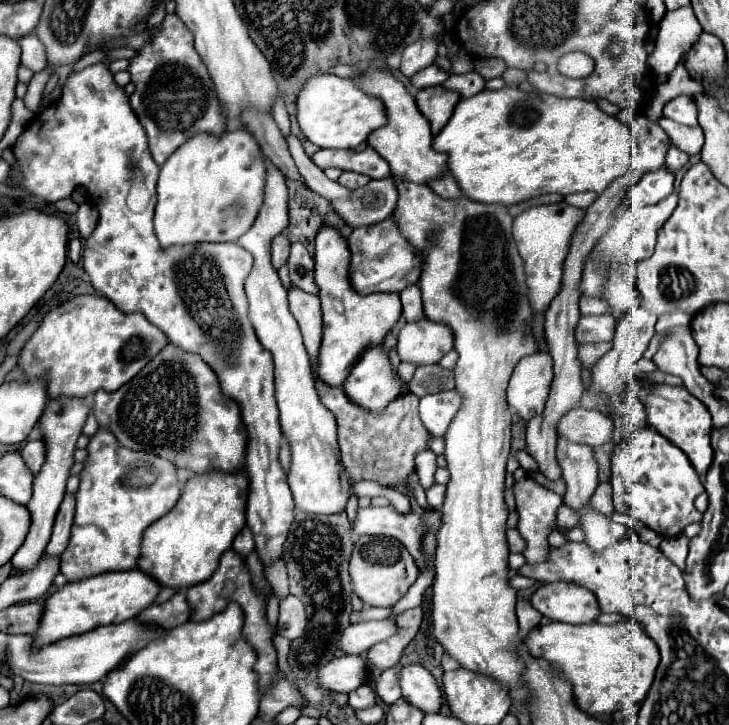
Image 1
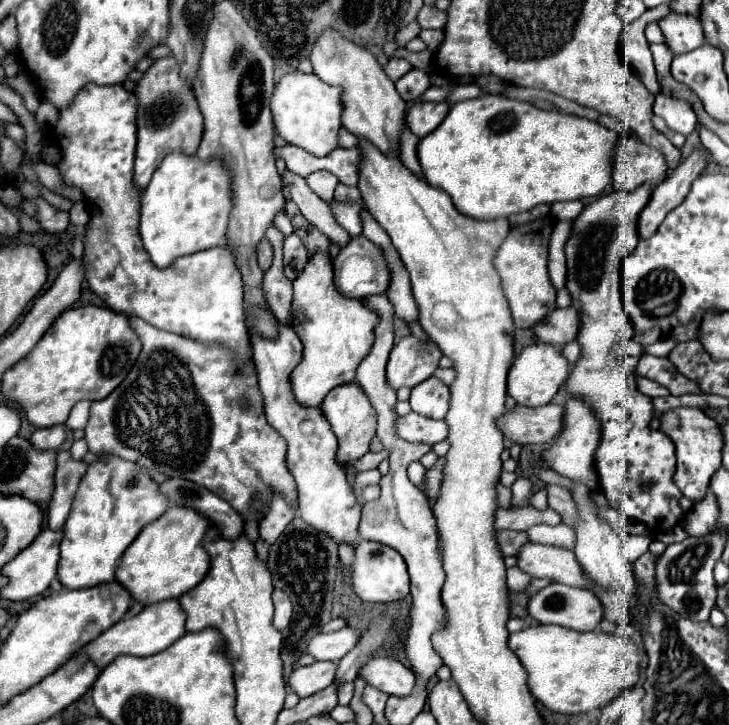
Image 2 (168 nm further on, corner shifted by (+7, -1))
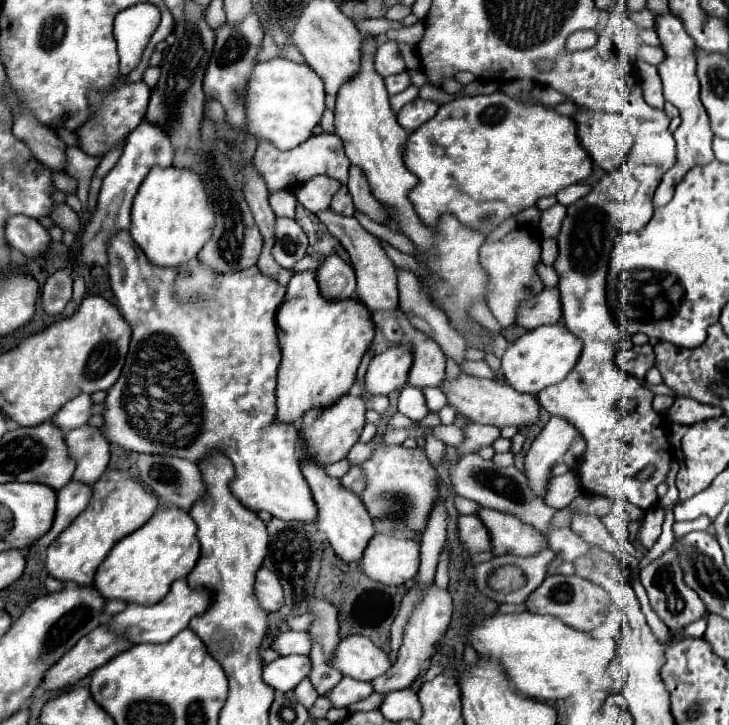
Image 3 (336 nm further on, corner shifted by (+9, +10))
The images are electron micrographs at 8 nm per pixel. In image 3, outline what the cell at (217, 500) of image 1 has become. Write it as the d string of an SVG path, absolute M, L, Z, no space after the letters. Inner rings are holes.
M177 507L159 509L143 527L123 537L111 549L105 561L97 567L93 589L97 589L103 599L121 599L137 605L159 603L169 593L171 583L187 577L197 563L199 541L195 533L197 525L187 511Z

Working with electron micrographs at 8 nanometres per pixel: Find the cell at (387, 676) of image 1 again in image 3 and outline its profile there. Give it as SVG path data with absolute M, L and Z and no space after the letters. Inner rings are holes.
M343 677L343 681L339 681L329 693L325 693L325 697L331 701L333 707L349 707L349 705L369 697L371 693L373 693L373 687L369 683Z

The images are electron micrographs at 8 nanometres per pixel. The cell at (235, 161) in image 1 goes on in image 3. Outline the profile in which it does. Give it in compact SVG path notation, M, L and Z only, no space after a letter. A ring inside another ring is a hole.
M151 169L135 195L129 233L151 265L177 267L195 259L213 233L213 207L201 179L187 169Z

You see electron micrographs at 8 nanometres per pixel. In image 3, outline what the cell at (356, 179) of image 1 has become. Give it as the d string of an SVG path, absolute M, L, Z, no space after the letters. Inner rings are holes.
M345 185L335 193L335 197L333 197L333 201L331 201L331 209L333 209L335 213L339 213L339 215L353 215L353 213L355 213L353 201L351 201L349 191L347 191Z

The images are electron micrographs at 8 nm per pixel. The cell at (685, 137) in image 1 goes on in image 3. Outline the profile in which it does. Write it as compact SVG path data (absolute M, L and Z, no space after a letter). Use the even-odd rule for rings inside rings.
M637 61L637 63L635 63L635 71L637 71L637 75L639 75L645 101L647 101L651 107L663 109L665 97L663 97L663 85L661 85L657 67L655 67L655 65L649 65L649 63L643 63L643 61Z

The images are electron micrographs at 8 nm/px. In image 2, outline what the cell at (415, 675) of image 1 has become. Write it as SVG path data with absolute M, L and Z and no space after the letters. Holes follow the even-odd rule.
M375 656L371 658L359 674L375 688L383 688L383 692L391 696L409 696L415 688L415 674L411 668L403 666L401 662L387 658L387 656Z

